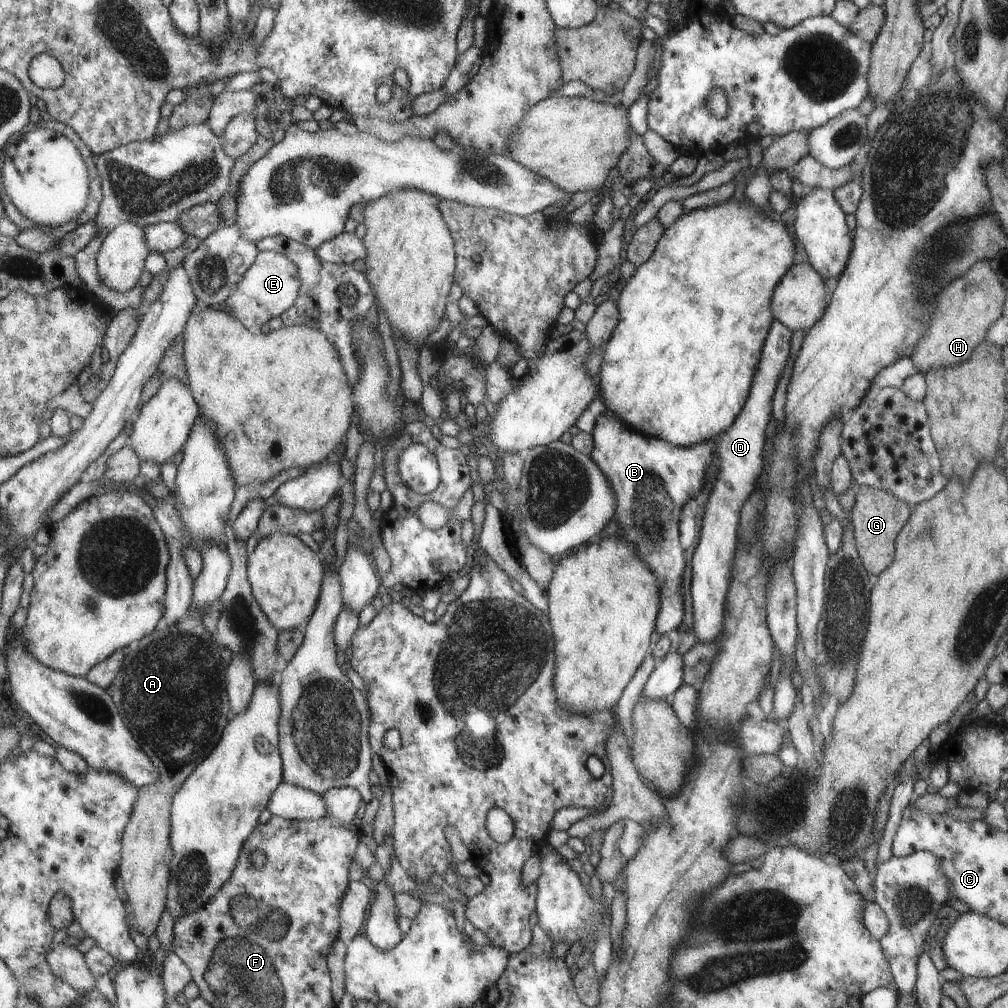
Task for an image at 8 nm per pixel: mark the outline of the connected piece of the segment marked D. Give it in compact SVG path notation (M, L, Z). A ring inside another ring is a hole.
M775 321L762 344L762 356L753 378L749 396L739 411L737 418L725 431L713 438L718 450L718 472L713 482L713 490L704 504L703 516L699 532L695 540L691 559L690 593L692 596L693 632L697 640L709 642L717 637L721 630L723 604L726 604L725 592L729 590L729 570L731 560L737 552L737 522L742 504L753 494L755 478L761 472L761 452L765 444L765 426L769 422L771 412L771 396L775 392L775 384L785 368L789 358L789 338L791 332L786 325Z

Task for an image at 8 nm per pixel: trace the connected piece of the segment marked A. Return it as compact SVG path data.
M185 614L172 625L155 629L135 642L126 656L121 672L106 689L118 704L123 720L134 732L150 761L154 764L158 778L154 783L139 787L130 823L122 838L122 863L119 875L127 896L128 921L139 934L146 938L154 934L161 914L166 908L166 888L170 878L169 862L173 849L170 847L170 804L186 776L213 751L222 736L222 728L229 716L225 698L225 665L219 653L223 650L209 634L201 619L195 614Z

